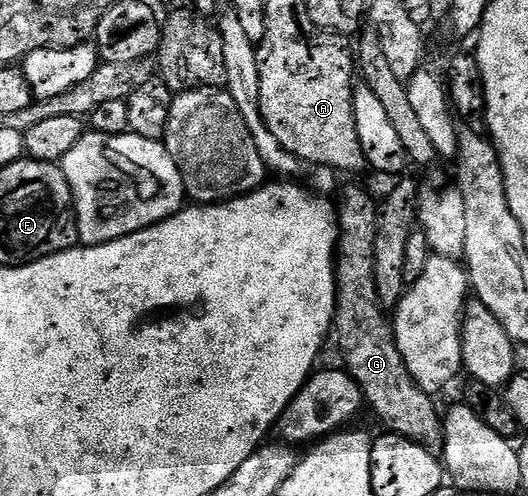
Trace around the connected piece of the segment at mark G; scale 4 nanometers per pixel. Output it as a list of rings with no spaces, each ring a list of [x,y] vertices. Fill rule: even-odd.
[[[349,187],[339,199],[339,234],[337,236],[337,258],[335,270],[337,273],[337,310],[333,317],[337,347],[345,358],[344,370],[348,371],[358,385],[364,402],[381,418],[386,432],[401,435],[404,439],[418,443],[428,451],[437,453],[445,445],[445,425],[442,412],[437,412],[433,404],[434,396],[424,391],[411,377],[405,368],[403,357],[397,348],[397,339],[393,336],[393,325],[385,308],[381,306],[379,293],[376,292],[375,279],[375,243],[377,231],[378,200],[373,200],[361,187]]]

